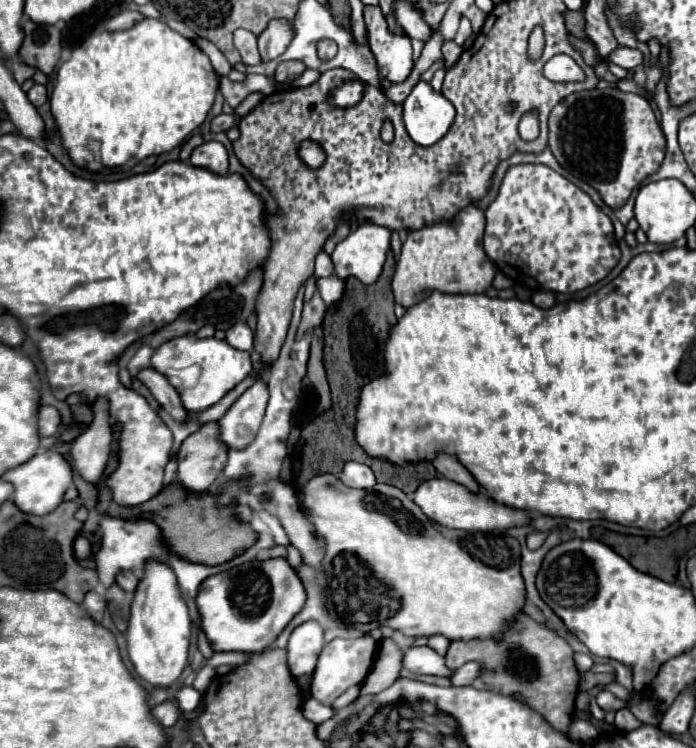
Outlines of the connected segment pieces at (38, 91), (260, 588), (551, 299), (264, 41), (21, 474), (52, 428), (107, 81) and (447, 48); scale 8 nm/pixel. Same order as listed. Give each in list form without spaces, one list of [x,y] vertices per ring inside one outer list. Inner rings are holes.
[[[34,84],[34,86],[28,90],[28,100],[30,100],[36,108],[40,108],[40,106],[48,100],[46,86],[42,86],[42,84]]]
[[[284,558],[246,562],[202,582],[196,596],[202,630],[214,652],[264,652],[306,602],[298,574]]]
[[[536,292],[532,296],[532,302],[538,306],[538,308],[552,308],[554,302],[556,302],[556,294],[554,292]]]
[[[272,18],[264,32],[258,36],[258,50],[262,60],[268,62],[278,58],[290,44],[290,38],[294,38],[294,24],[286,18]]]
[[[44,450],[44,452],[36,454],[34,458],[30,458],[28,462],[8,470],[2,478],[6,482],[14,484],[12,500],[22,512],[50,514],[60,506],[60,502],[64,500],[64,492],[72,484],[72,468],[70,468],[70,462],[56,450]]]
[[[42,406],[38,416],[40,436],[54,436],[60,430],[60,412],[54,406]]]
[[[144,18],[142,22],[134,24],[132,28],[128,30],[122,30],[122,32],[94,32],[92,36],[88,36],[70,56],[68,62],[60,64],[58,68],[58,82],[54,86],[54,92],[52,92],[52,98],[50,98],[50,106],[52,106],[52,114],[54,114],[54,120],[58,124],[58,130],[60,130],[60,136],[62,136],[62,144],[66,148],[66,152],[70,154],[70,158],[74,160],[76,166],[84,166],[84,162],[90,162],[94,156],[92,156],[92,150],[88,148],[88,144],[92,140],[98,140],[100,142],[100,160],[106,168],[122,168],[122,170],[130,170],[134,164],[138,164],[140,160],[152,156],[152,154],[164,154],[164,152],[170,152],[172,148],[180,146],[188,134],[192,134],[208,116],[212,104],[214,104],[214,96],[216,96],[216,90],[218,90],[218,74],[214,72],[208,56],[196,46],[196,42],[184,38],[182,34],[178,34],[176,30],[172,30],[164,20],[156,20],[156,18]]]
[[[446,42],[444,46],[442,46],[442,54],[444,54],[444,60],[446,60],[446,68],[452,68],[454,64],[456,64],[456,60],[460,58],[460,54],[462,54],[462,46],[458,46],[456,42]]]

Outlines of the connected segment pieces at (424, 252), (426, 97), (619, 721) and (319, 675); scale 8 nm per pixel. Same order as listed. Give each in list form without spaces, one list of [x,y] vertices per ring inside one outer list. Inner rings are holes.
[[[468,206],[454,216],[452,222],[440,222],[422,230],[408,232],[402,246],[396,274],[392,278],[392,290],[398,304],[410,308],[422,302],[432,290],[444,294],[482,294],[492,286],[498,272],[494,262],[482,248],[486,218],[478,206]]]
[[[420,80],[404,102],[404,124],[420,146],[436,144],[452,126],[456,110],[448,98]]]
[[[618,710],[614,724],[618,730],[624,730],[624,732],[630,732],[630,730],[636,730],[638,726],[642,726],[642,722],[630,710]]]
[[[360,636],[360,638],[350,638],[350,640],[336,638],[336,640],[328,642],[318,656],[318,664],[312,674],[310,696],[316,698],[318,702],[330,706],[346,688],[364,682],[364,678],[370,672],[370,666],[374,662],[374,652],[376,652],[376,640],[370,636]]]

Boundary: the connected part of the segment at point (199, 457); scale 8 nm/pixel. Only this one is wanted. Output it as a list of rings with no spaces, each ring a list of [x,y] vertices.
[[[206,422],[182,442],[176,480],[194,494],[206,492],[226,466],[226,458],[228,446],[218,434],[218,422]]]

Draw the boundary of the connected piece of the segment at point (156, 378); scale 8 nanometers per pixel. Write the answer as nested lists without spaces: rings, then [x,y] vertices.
[[[140,368],[138,374],[136,374],[136,378],[146,388],[150,388],[152,396],[160,402],[160,406],[166,412],[170,412],[176,420],[186,420],[186,410],[184,410],[184,406],[180,402],[178,392],[168,384],[168,380],[162,374],[158,374],[154,368]]]

